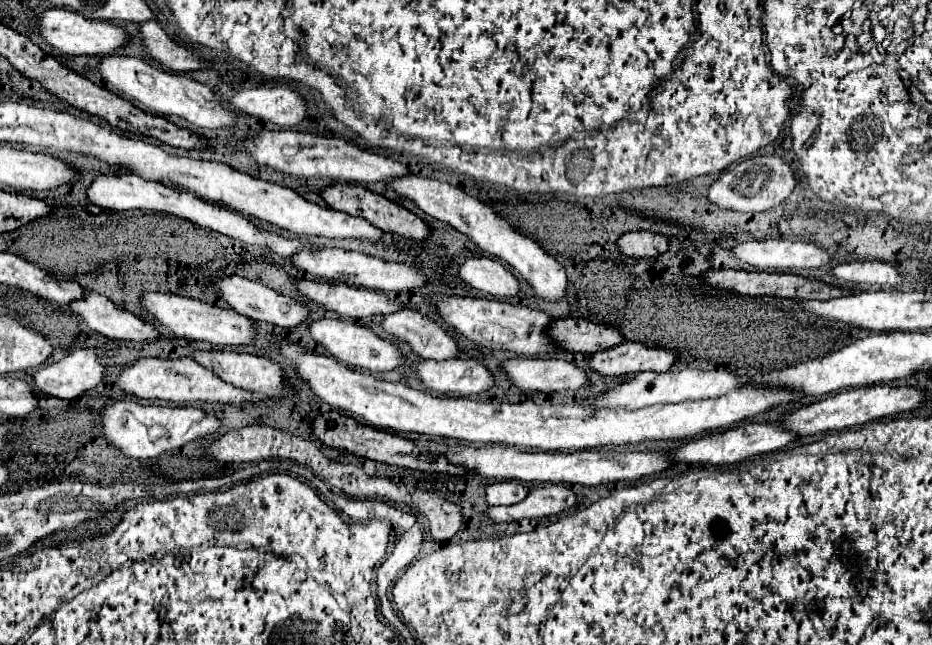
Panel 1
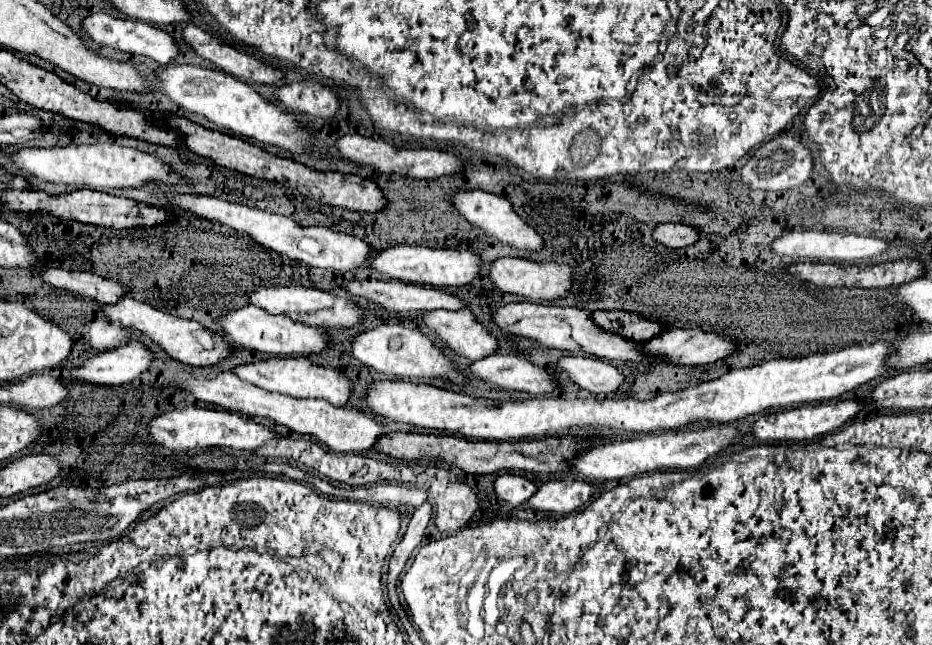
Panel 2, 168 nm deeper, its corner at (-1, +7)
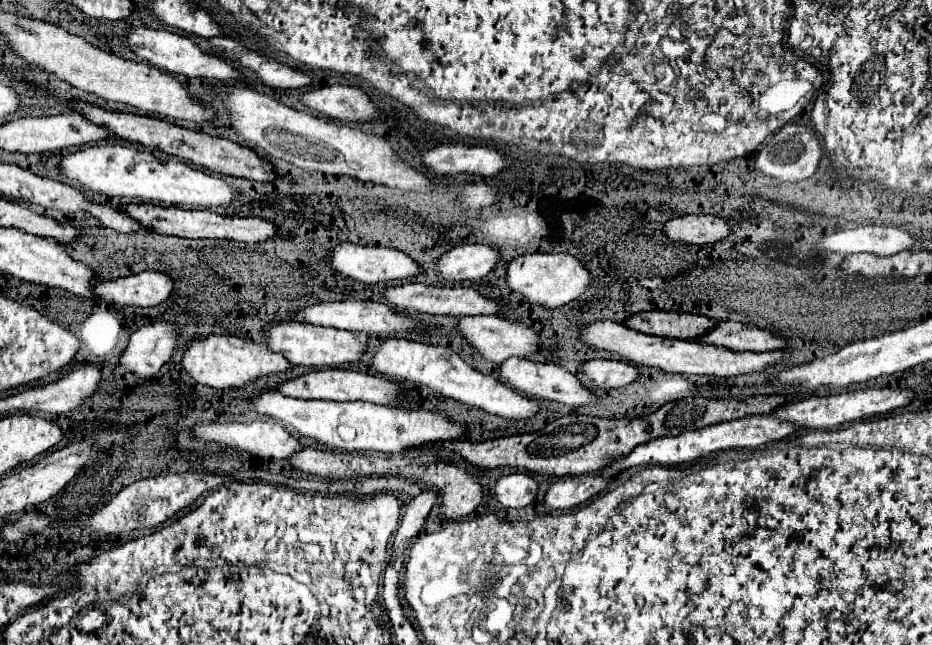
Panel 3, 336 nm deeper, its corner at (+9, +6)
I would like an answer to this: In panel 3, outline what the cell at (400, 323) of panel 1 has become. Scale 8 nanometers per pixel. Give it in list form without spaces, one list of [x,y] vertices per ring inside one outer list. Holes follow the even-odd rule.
[[[477,315],[477,317],[459,317],[459,331],[469,339],[475,351],[479,351],[485,359],[493,361],[495,365],[503,363],[509,357],[529,357],[541,349],[539,333],[523,323],[509,321],[497,315]]]

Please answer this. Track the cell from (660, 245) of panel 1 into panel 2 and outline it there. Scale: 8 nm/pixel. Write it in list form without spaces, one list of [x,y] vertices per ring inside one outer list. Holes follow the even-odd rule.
[[[657,224],[653,238],[667,248],[683,248],[697,240],[697,230],[683,224]]]

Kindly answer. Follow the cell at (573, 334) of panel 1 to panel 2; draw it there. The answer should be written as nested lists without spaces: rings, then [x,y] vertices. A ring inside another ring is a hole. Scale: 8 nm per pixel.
[[[591,312],[591,316],[593,322],[597,322],[597,326],[601,326],[603,330],[609,330],[623,338],[631,338],[635,342],[649,340],[665,330],[661,324],[645,320],[631,312]]]

